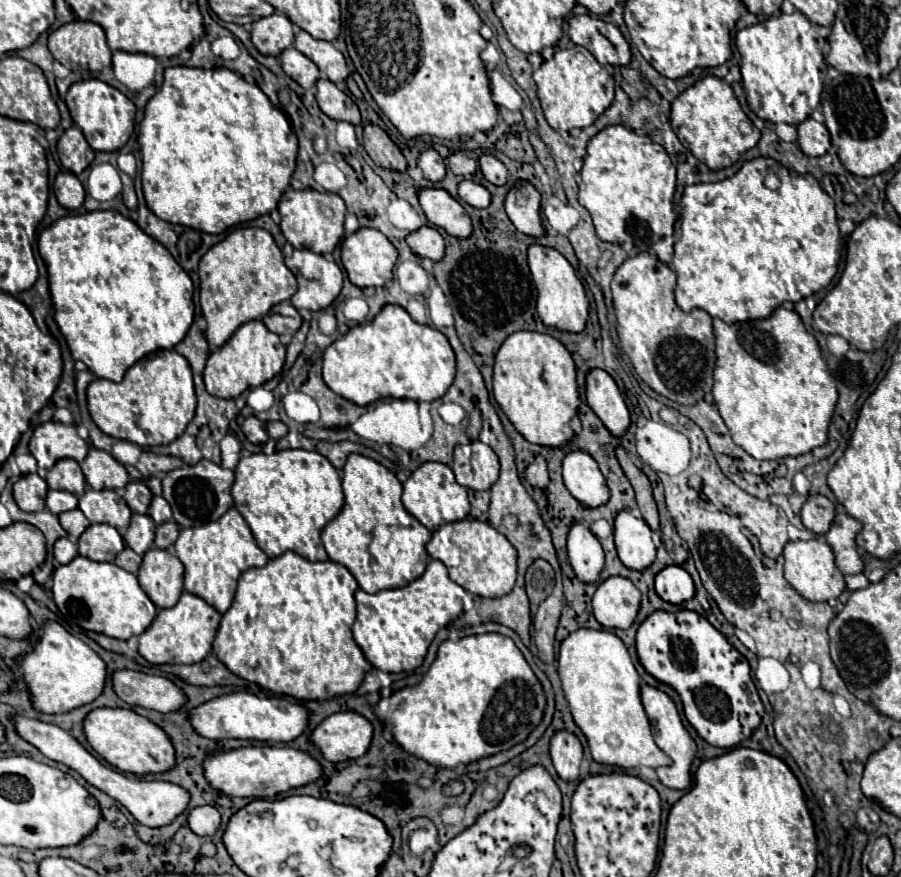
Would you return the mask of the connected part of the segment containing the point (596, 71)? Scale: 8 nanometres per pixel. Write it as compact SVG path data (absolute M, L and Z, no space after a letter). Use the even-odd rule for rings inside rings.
M585 47L557 49L553 59L545 61L535 73L533 79L537 83L537 95L543 107L543 113L549 125L555 131L569 131L573 127L589 127L613 101L613 77L585 51Z

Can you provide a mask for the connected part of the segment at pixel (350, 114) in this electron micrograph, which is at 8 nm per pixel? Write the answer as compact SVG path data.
M319 79L317 81L317 103L319 109L335 119L335 121L347 121L351 125L359 125L361 123L361 115L357 105L351 101L351 97L347 93L343 93L341 89L337 89L335 83L329 83L329 79Z

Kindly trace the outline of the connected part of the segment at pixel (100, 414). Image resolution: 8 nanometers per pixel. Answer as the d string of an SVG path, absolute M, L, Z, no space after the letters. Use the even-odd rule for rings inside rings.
M165 349L137 361L133 367L127 369L123 381L119 383L113 383L107 379L91 381L87 387L87 403L89 403L91 419L105 435L131 441L139 447L153 447L153 445L169 445L173 439L177 439L177 435L185 431L187 423L193 419L197 399L195 399L195 389L193 389L191 367L187 359L181 357L173 349Z

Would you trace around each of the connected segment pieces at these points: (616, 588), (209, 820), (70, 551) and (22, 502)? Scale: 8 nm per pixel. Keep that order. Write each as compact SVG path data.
M609 577L593 595L593 615L603 629L629 629L637 617L641 593L625 577Z
M201 805L201 807L195 807L189 811L187 821L189 821L189 827L195 835L213 835L219 829L221 817L215 807Z
M67 537L57 539L57 543L55 543L55 559L57 559L61 565L65 565L65 563L73 561L75 557L77 557L77 545L71 543Z
M37 473L23 475L13 485L13 497L19 509L23 511L41 511L45 509L45 495L47 495L47 483Z

